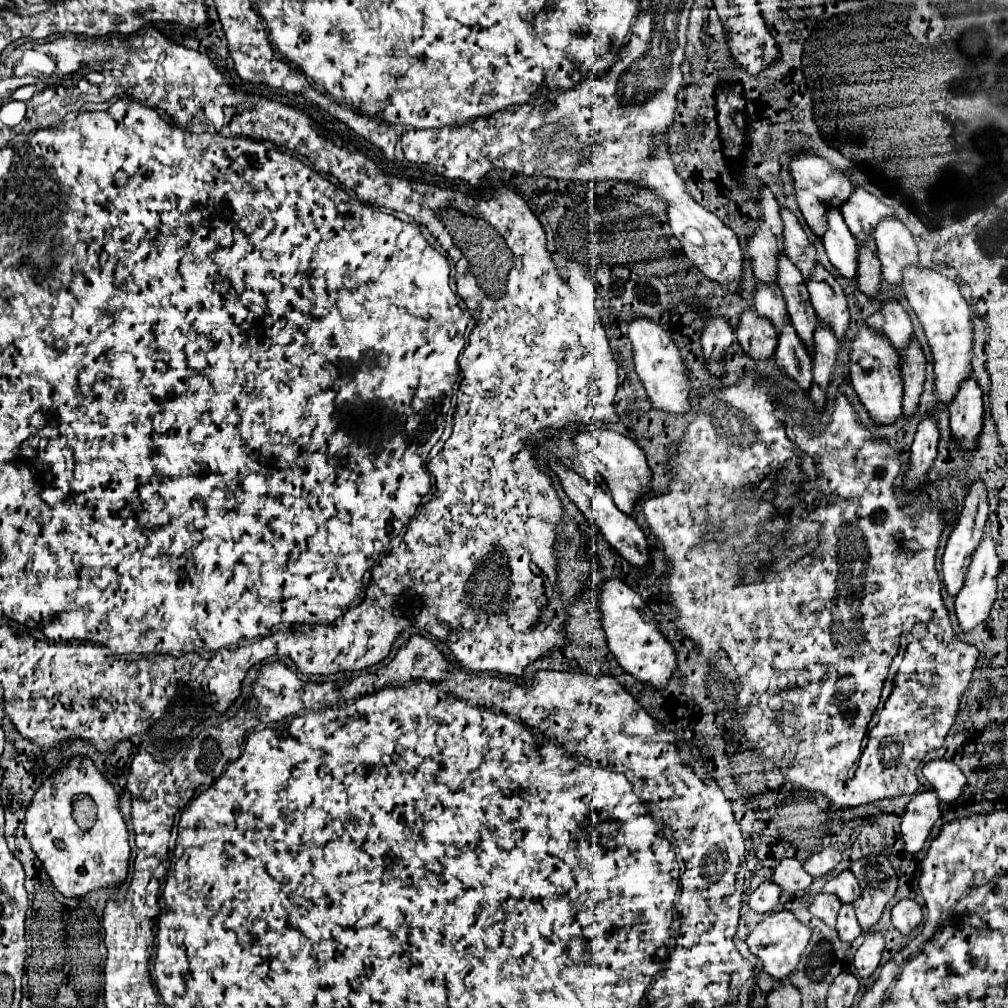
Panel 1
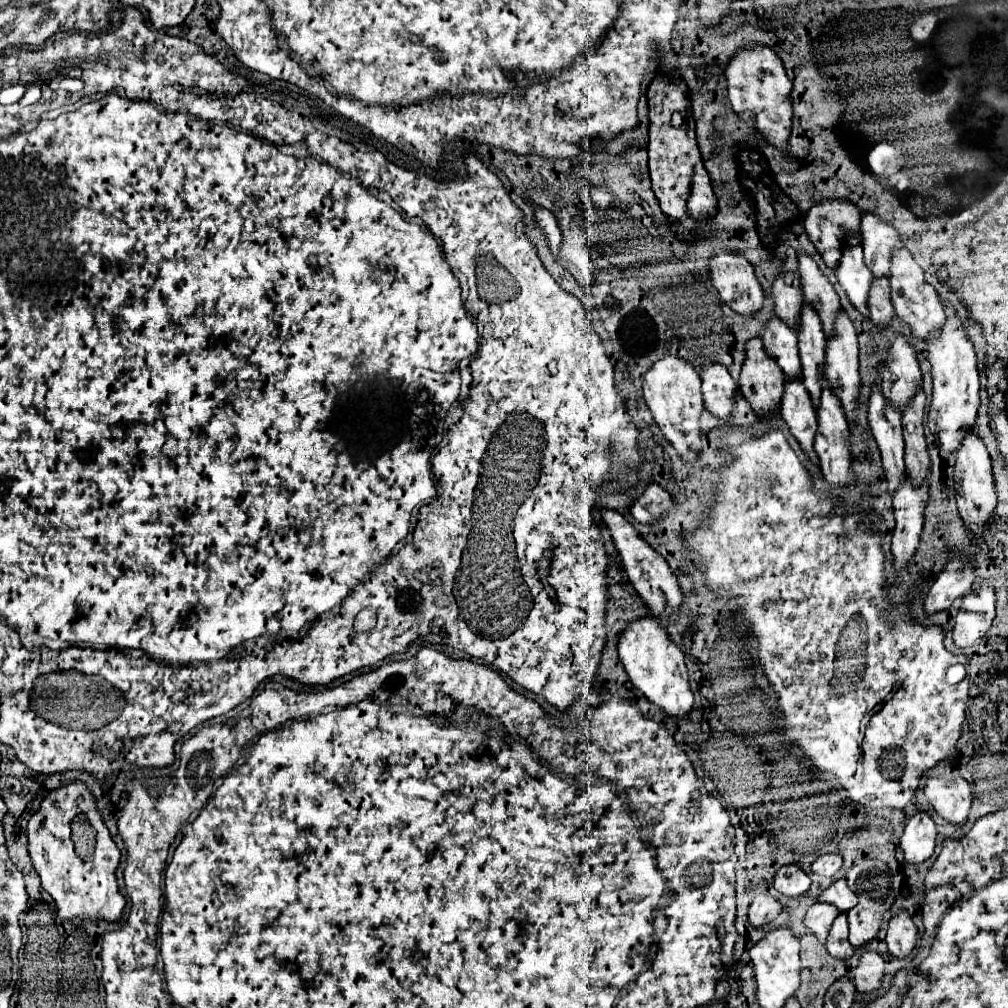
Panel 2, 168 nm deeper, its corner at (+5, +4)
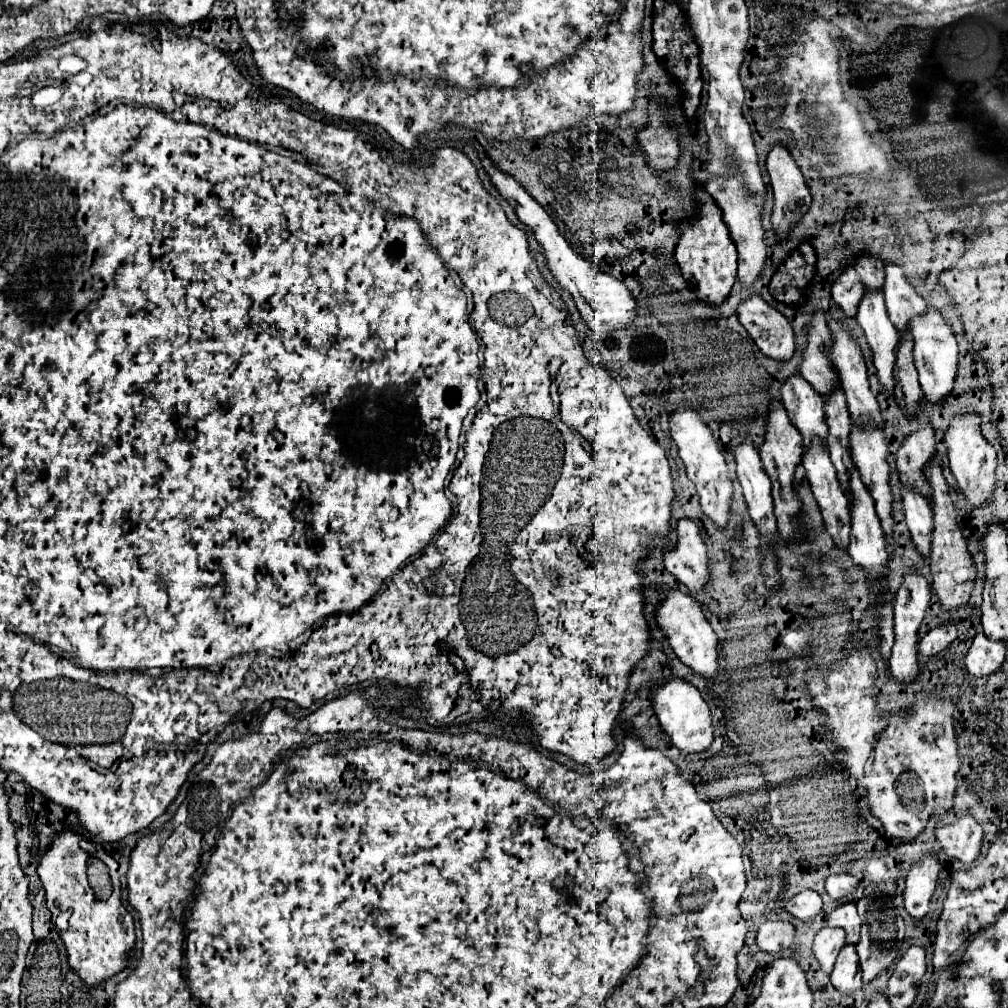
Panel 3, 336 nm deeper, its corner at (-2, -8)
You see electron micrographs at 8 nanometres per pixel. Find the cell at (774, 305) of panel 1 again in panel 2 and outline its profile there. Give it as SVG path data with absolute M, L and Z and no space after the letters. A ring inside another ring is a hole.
M773 314L773 318L765 326L763 344L769 356L777 360L785 376L801 376L801 362L797 354L797 332L785 324L781 318Z

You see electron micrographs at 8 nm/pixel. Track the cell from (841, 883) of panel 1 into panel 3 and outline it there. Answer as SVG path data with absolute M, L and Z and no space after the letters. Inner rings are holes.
M852 902L850 904L842 904L840 908L836 908L828 916L828 926L846 930L846 944L854 944L856 946L856 942L860 942L860 916L858 916L856 906Z

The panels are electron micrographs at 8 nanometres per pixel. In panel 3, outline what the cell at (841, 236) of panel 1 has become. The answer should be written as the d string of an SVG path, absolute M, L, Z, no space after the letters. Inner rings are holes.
M868 290L864 294L858 306L856 320L862 326L864 336L868 340L878 380L884 386L884 392L892 396L896 384L892 380L892 366L896 364L896 342L900 342L900 336L884 310L882 292Z

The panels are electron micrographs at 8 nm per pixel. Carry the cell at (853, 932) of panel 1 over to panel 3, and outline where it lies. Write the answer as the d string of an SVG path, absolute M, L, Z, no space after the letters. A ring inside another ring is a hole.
M846 944L840 950L830 978L832 978L832 986L842 994L852 994L862 988L862 974L860 974L858 954L854 946Z

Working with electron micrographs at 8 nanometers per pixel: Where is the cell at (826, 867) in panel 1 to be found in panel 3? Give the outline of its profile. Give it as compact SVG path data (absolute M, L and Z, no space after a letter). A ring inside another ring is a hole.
M834 874L826 880L826 892L832 900L844 900L858 888L858 880L850 874Z

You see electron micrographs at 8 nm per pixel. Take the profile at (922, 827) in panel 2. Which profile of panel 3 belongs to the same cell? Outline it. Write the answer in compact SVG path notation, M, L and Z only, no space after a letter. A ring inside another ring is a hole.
M930 856L916 862L910 868L902 896L904 896L906 912L916 920L922 920L928 914L928 906L930 906L932 894L936 890L938 870L940 870L938 860L930 858Z

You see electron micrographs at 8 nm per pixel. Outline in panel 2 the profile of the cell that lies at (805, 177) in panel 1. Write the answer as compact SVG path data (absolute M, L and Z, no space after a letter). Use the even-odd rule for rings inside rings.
M847 198L821 200L803 218L811 242L829 268L837 266L843 240L859 236L859 218L859 208Z

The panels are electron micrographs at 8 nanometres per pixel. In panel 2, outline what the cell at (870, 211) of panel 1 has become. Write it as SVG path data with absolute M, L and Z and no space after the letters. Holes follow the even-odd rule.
M873 212L861 214L861 228L859 228L861 246L865 252L865 264L873 272L873 276L889 276L889 256L891 250L901 246L899 232L883 222Z

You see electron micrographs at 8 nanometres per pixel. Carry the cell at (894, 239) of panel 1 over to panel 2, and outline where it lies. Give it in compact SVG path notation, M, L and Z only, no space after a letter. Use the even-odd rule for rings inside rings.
M895 248L891 252L891 302L895 312L901 316L903 322L907 322L913 330L915 336L923 338L937 326L941 326L945 322L945 314L943 314L943 306L939 304L937 292L935 288L925 280L925 274L921 270L921 266L913 260L911 252L907 248Z

